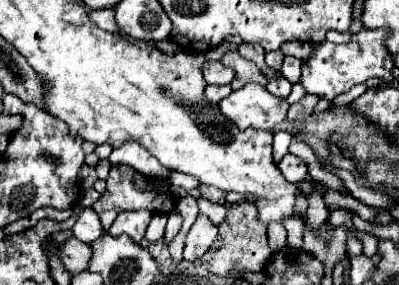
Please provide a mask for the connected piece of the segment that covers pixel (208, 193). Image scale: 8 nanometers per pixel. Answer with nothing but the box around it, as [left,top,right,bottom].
[200,185,226,205]

